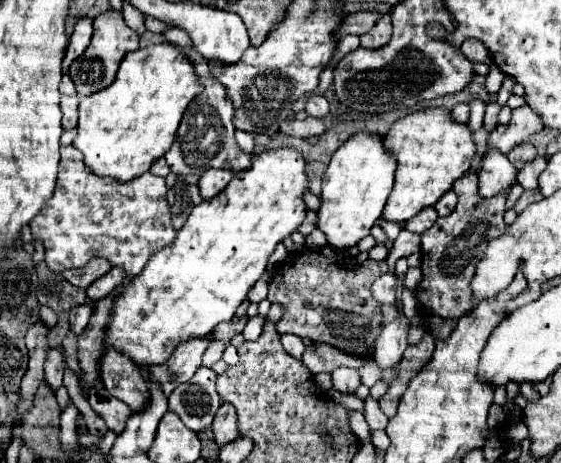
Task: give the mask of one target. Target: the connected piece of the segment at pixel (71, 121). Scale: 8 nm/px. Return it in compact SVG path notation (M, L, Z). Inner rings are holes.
M61 97L61 111L63 111L63 129L73 129L77 127L77 105L81 97Z

